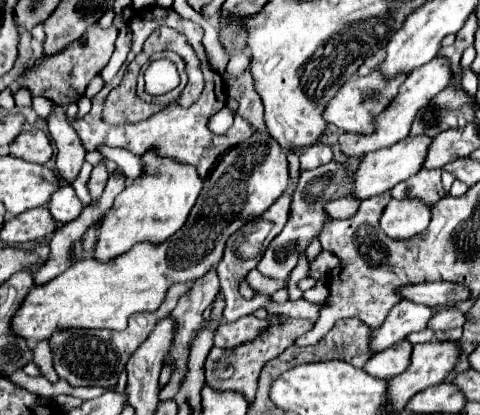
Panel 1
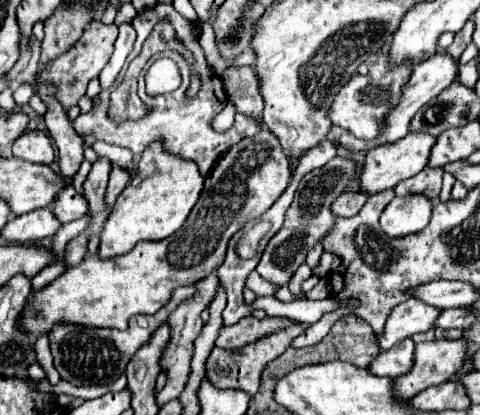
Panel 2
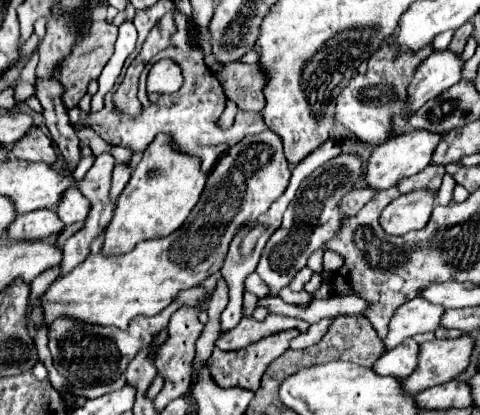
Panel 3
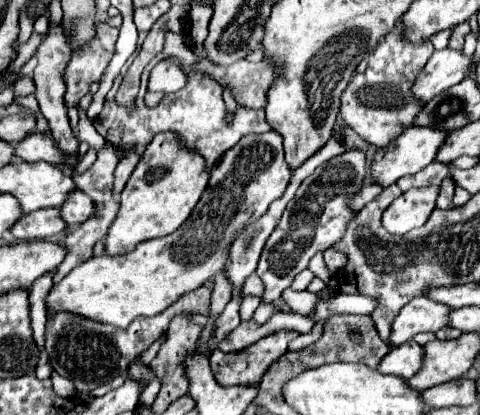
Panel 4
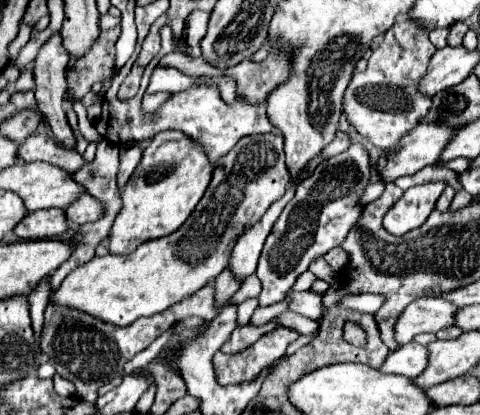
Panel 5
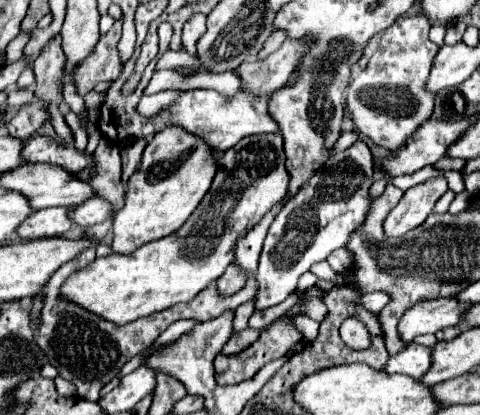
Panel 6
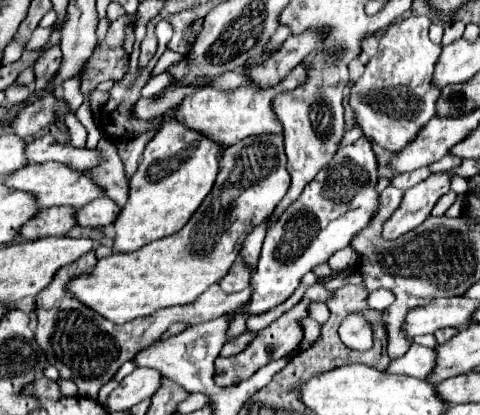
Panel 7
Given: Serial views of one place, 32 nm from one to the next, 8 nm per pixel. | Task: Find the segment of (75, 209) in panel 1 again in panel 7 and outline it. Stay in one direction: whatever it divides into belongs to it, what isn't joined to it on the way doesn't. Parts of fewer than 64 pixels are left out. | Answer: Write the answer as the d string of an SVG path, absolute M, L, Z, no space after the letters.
M110 198L94 200L92 204L88 204L88 208L78 210L76 220L80 222L80 226L88 226L88 228L110 226L116 222L120 212L122 212L122 208L116 202L112 202Z

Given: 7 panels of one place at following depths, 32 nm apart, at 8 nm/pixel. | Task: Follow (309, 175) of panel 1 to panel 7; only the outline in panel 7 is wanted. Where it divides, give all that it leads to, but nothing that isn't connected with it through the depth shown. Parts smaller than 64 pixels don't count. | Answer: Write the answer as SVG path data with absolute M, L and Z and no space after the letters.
M362 136L356 142L340 148L340 152L336 152L336 156L330 160L328 168L318 172L312 184L304 188L300 198L292 206L288 206L284 216L280 216L280 220L268 230L260 252L258 268L254 270L250 280L252 296L240 308L246 308L248 316L258 316L268 312L270 308L282 304L286 298L292 296L292 292L300 286L300 280L304 278L306 272L310 272L314 266L326 264L336 250L350 246L352 240L370 224L370 220L374 218L380 206L380 194L376 192L376 184L378 184L378 160L372 150L372 140Z

